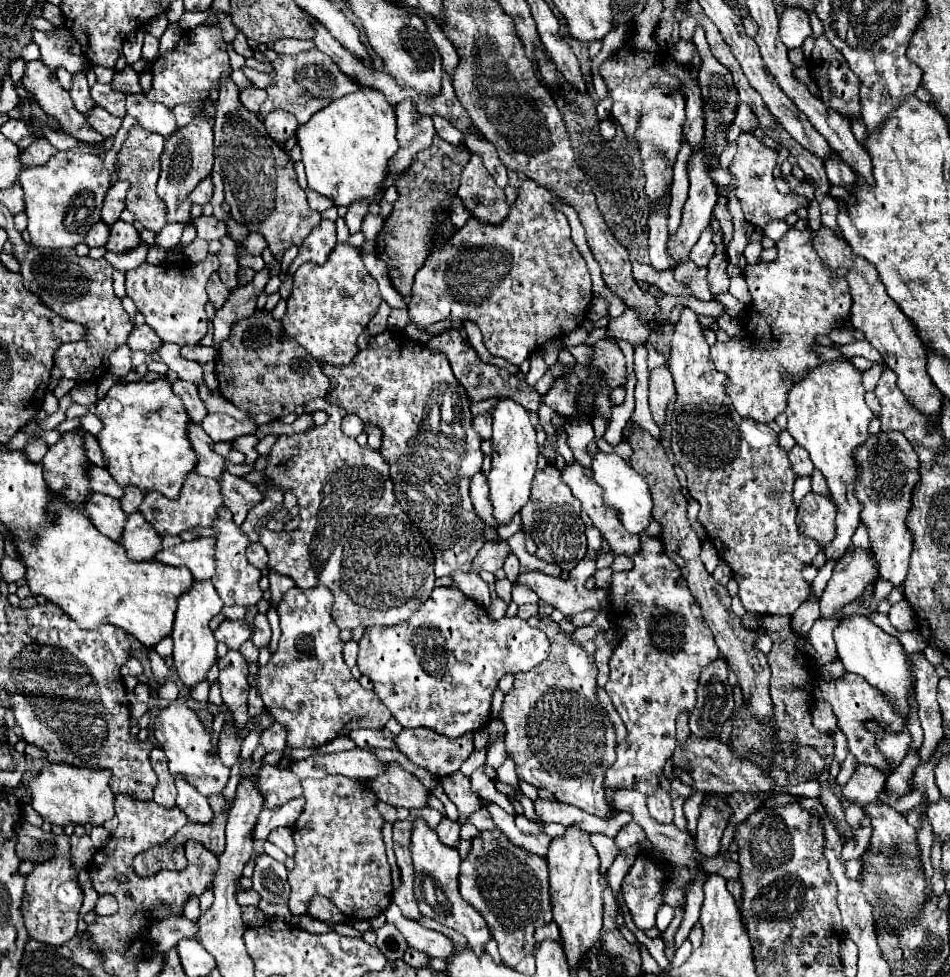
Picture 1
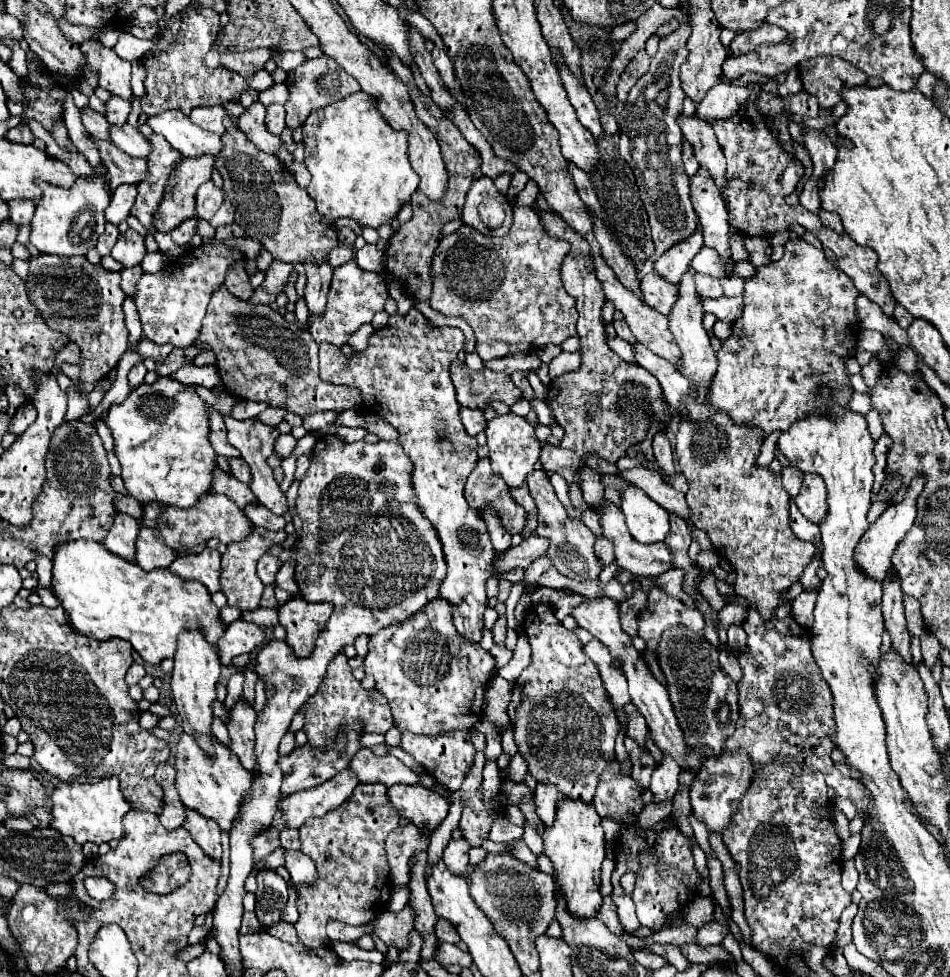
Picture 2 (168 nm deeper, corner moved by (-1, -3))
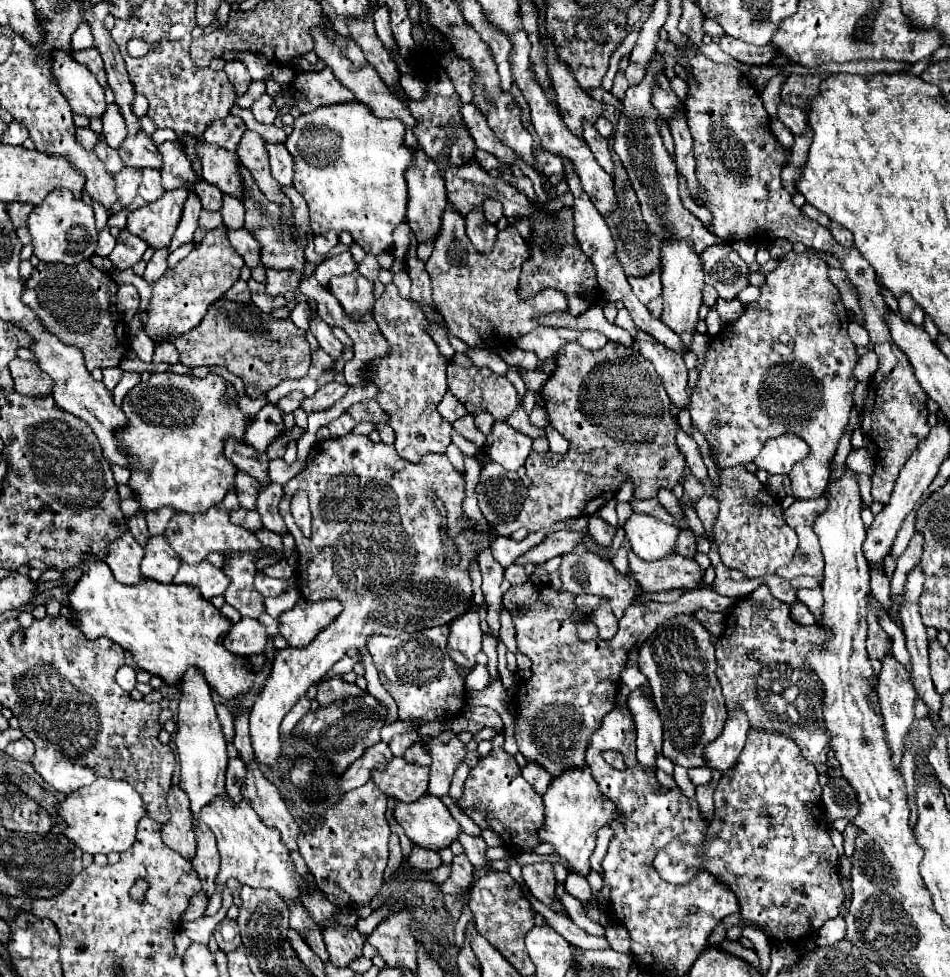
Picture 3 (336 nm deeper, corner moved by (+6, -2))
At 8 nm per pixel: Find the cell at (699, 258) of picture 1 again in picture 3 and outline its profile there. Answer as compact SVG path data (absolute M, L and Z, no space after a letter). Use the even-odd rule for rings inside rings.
M717 244L701 254L705 284L719 292L719 298L733 300L737 294L749 286L749 266L731 248L731 244Z

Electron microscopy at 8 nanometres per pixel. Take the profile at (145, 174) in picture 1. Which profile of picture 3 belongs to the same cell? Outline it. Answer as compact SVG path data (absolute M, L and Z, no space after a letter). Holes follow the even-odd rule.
M163 142L159 144L159 152L163 156L163 168L161 168L161 180L165 190L177 190L183 184L189 188L201 180L201 176L193 170L191 162L187 160L187 154L183 150L183 144L179 142Z

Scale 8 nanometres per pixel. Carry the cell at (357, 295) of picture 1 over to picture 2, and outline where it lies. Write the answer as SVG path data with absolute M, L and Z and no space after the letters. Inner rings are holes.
M350 259L348 263L334 269L326 309L320 315L310 315L304 331L308 331L318 345L330 343L334 347L342 347L348 343L350 335L356 329L360 329L360 325L372 323L372 317L378 311L384 311L386 299L388 299L388 287L386 287L384 279L378 273L360 269L358 263L354 259Z

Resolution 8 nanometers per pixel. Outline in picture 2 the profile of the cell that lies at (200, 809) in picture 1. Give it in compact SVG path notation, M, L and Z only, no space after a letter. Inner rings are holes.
M186 809L186 821L184 827L190 831L194 841L214 859L222 857L222 845L220 845L220 827L216 821L196 813L194 809Z

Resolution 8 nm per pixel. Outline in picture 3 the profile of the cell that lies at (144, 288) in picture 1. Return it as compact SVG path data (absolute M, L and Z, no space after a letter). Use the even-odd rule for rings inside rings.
M227 226L209 230L199 248L195 248L187 258L183 258L177 268L167 270L161 280L151 284L153 296L149 302L149 322L147 334L151 338L167 338L171 334L183 334L201 324L207 308L221 300L223 294L239 280L243 268L243 258L235 252L227 240Z

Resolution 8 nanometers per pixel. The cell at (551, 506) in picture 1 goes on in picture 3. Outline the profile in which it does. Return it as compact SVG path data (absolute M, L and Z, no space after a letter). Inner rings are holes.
M577 548L573 554L563 556L563 562L561 562L559 570L561 570L563 590L567 590L571 594L593 594L593 596L609 600L611 610L617 616L617 620L625 614L625 610L637 598L637 582L635 582L633 576L619 574L609 560L603 560L603 558L587 552L585 548Z

